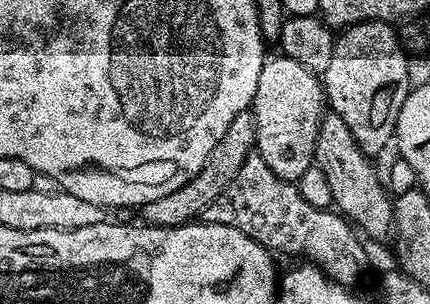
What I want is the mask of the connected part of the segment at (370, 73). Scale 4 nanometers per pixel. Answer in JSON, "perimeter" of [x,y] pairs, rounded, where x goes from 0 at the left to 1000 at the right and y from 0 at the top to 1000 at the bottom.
{"perimeter":[[[881,66],[860,72],[835,72],[821,86],[788,102],[781,141],[777,145],[777,184],[767,184],[767,224],[749,247],[753,319],[770,372],[805,405],[814,421],[816,444],[833,467],[833,487],[858,513],[877,513],[891,500],[914,464],[921,438],[921,398],[926,368],[944,329],[953,273],[949,273],[949,191],[933,128],[909,82]]]}

